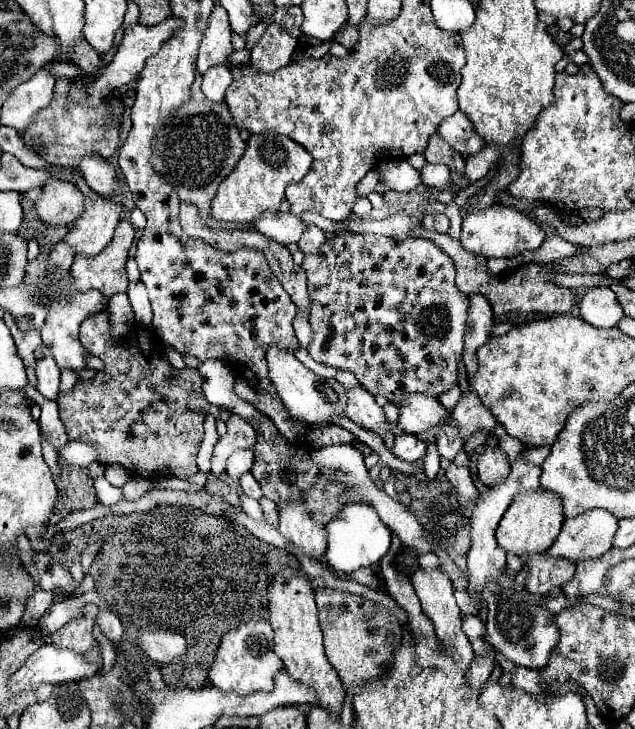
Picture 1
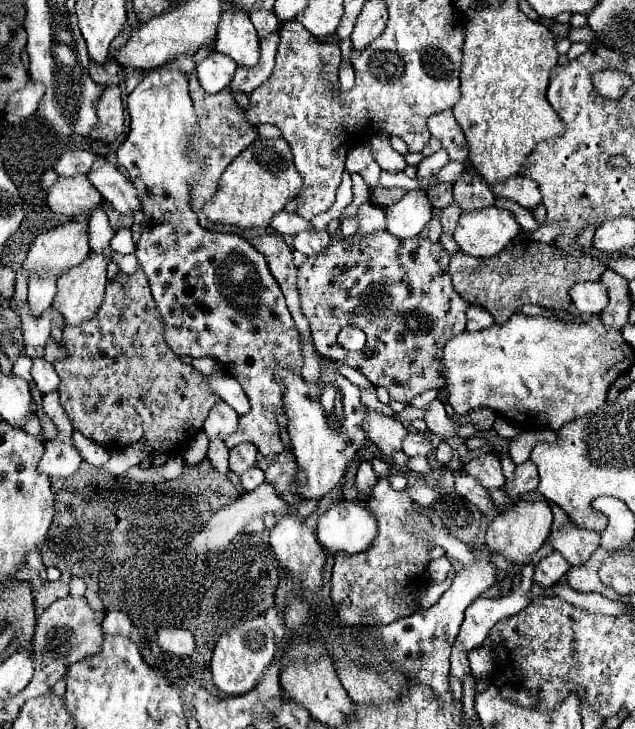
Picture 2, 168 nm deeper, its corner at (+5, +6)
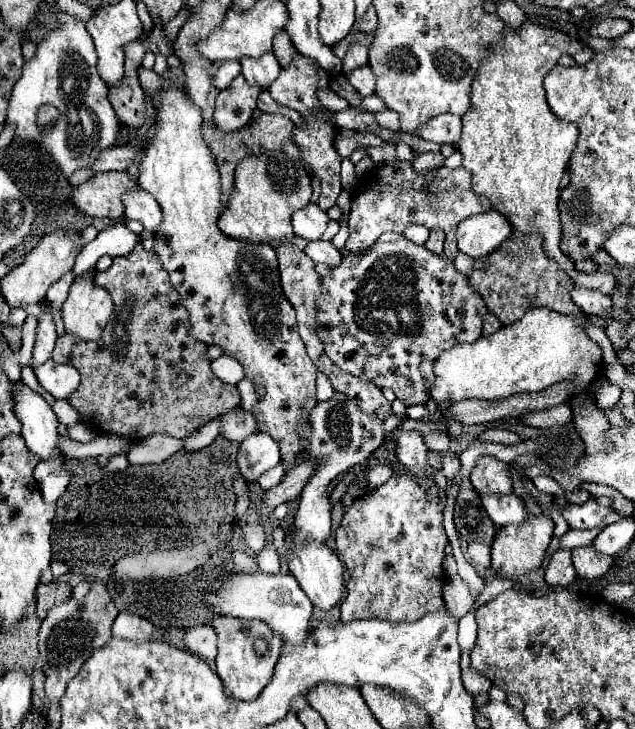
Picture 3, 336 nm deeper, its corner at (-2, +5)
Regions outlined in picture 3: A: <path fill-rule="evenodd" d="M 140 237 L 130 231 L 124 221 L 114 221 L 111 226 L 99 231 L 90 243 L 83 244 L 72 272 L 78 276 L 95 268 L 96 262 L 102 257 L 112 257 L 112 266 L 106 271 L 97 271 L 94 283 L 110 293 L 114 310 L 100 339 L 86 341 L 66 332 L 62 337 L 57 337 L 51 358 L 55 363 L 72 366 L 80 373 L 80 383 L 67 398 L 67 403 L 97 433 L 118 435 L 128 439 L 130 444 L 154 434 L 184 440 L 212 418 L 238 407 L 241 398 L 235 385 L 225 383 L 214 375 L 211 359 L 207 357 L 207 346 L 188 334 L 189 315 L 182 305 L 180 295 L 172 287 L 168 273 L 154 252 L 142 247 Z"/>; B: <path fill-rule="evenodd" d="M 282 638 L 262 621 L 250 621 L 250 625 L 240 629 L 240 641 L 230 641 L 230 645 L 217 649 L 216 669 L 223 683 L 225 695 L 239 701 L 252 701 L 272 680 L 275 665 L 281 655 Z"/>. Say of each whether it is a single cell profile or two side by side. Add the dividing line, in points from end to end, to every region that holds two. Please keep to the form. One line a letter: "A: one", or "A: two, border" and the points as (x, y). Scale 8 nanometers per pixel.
A: two, border (140, 244), (129, 254), (113, 258)
B: one

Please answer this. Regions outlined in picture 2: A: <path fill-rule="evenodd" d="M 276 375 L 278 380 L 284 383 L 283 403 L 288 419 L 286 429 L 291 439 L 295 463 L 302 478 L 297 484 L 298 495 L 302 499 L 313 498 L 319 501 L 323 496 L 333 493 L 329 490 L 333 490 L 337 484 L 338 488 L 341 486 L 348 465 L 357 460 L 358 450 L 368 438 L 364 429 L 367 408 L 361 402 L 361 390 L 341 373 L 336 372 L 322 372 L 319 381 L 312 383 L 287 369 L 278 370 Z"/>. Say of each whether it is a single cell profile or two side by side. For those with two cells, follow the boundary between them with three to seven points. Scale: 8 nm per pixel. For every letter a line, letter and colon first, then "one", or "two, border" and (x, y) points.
A: one

